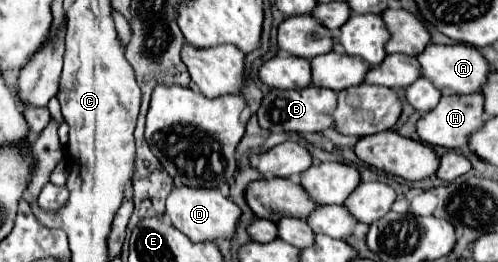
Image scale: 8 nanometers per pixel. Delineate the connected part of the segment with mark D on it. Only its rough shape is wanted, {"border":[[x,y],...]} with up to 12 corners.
{"border":[[173,187],[165,217],[191,241],[231,239],[241,209],[219,189]]}

